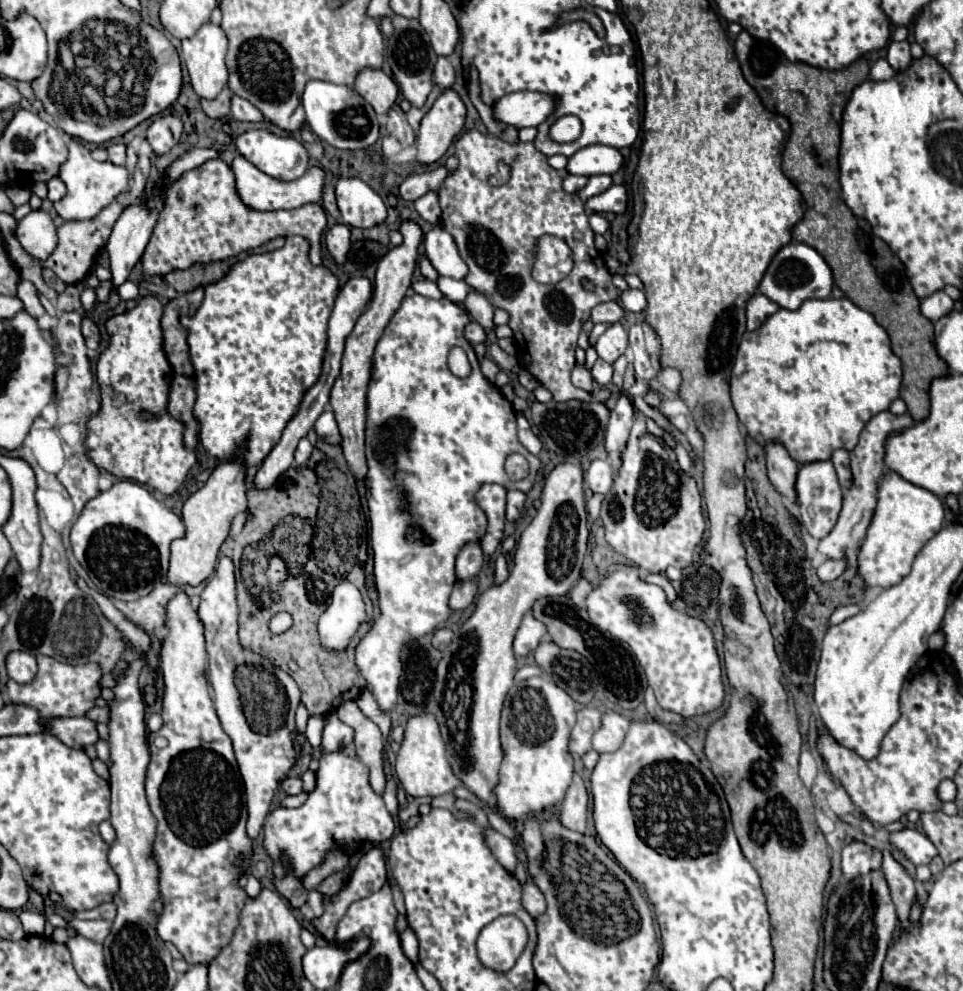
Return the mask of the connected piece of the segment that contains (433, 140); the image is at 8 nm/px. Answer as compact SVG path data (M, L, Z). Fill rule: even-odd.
M452 88L444 90L420 124L416 138L416 162L422 166L438 162L454 142L456 134L462 130L464 118L466 106L460 96Z

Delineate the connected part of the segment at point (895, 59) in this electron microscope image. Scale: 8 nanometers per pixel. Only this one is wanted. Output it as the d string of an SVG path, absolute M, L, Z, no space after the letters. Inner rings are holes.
M904 40L904 42L890 42L890 44L888 44L886 60L888 60L888 64L890 64L896 72L906 70L908 64L910 64L910 60L912 60L908 42L906 42L906 40Z

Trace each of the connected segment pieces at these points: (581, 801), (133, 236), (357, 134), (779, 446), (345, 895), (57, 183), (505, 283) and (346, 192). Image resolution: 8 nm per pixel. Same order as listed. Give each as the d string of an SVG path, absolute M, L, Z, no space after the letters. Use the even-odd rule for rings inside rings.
M574 774L574 780L564 796L564 802L560 804L560 822L570 828L584 832L586 830L586 814L588 814L588 790L578 774Z
M162 174L158 178L158 182L152 186L150 194L144 196L142 202L138 202L136 206L128 206L120 218L116 220L114 228L112 228L112 234L108 238L108 244L106 244L106 250L108 250L108 256L110 256L110 272L112 272L112 282L114 282L114 288L120 286L122 282L126 282L130 270L134 268L134 264L140 260L148 240L150 240L150 234L158 222L158 216L160 216L160 210L164 208L164 198L166 198L166 192L168 188L172 186L172 180Z
M312 80L304 88L302 106L306 110L306 122L308 122L310 130L320 140L328 142L334 148L364 150L364 148L372 146L380 136L378 114L350 86L338 86L338 84L324 82L324 80Z
M766 442L764 456L766 456L768 478L774 484L774 488L780 494L784 494L790 502L796 502L794 480L796 480L798 464L794 462L794 458L788 454L788 450L784 450L782 442Z
M380 848L368 850L362 856L362 860L358 862L352 880L336 896L332 896L328 900L324 916L314 920L314 926L318 928L318 932L328 942L332 942L334 940L334 932L336 932L336 924L344 916L348 906L354 900L366 898L368 894L380 890L388 880L386 876L388 876L388 872L386 872L386 860L383 851Z
M52 178L52 180L48 182L48 198L50 198L52 202L56 202L56 200L60 200L64 194L66 194L64 182L62 182L60 178Z
M466 130L460 140L456 140L456 156L458 156L458 168L452 170L446 180L440 184L438 190L438 202L442 208L442 218L440 224L442 228L454 238L458 252L462 260L468 264L470 272L466 276L466 282L470 286L484 294L492 306L504 308L510 312L510 328L514 330L514 340L518 346L518 360L526 370L534 374L542 382L544 388L548 388L558 402L566 402L572 398L578 398L582 402L592 402L592 396L576 388L570 382L570 370L574 368L574 350L576 350L576 340L582 330L582 324L590 318L590 310L608 300L618 298L618 290L612 284L612 276L606 268L606 262L602 254L594 246L594 232L588 224L588 216L584 210L584 202L578 198L578 194L568 194L562 188L562 180L566 176L564 170L554 170L548 166L548 160L542 152L538 152L530 142L504 142L496 136L484 136L478 130ZM506 162L510 166L510 180L504 186L492 188L488 184L488 176L496 172L496 164ZM542 234L554 234L556 238L562 238L564 242L570 244L574 252L574 268L570 276L566 276L558 284L538 284L530 276L530 264L532 264L532 248L538 236ZM588 278L596 284L594 292L586 292L582 288L582 280Z
M340 178L336 182L336 200L342 222L356 228L372 228L386 218L382 198L360 178Z

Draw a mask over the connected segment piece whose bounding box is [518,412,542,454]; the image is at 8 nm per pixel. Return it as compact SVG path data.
M520 412L518 414L518 440L522 442L522 446L530 452L530 454L538 454L542 450L542 442L540 438L530 430L530 424L526 420L526 416Z

